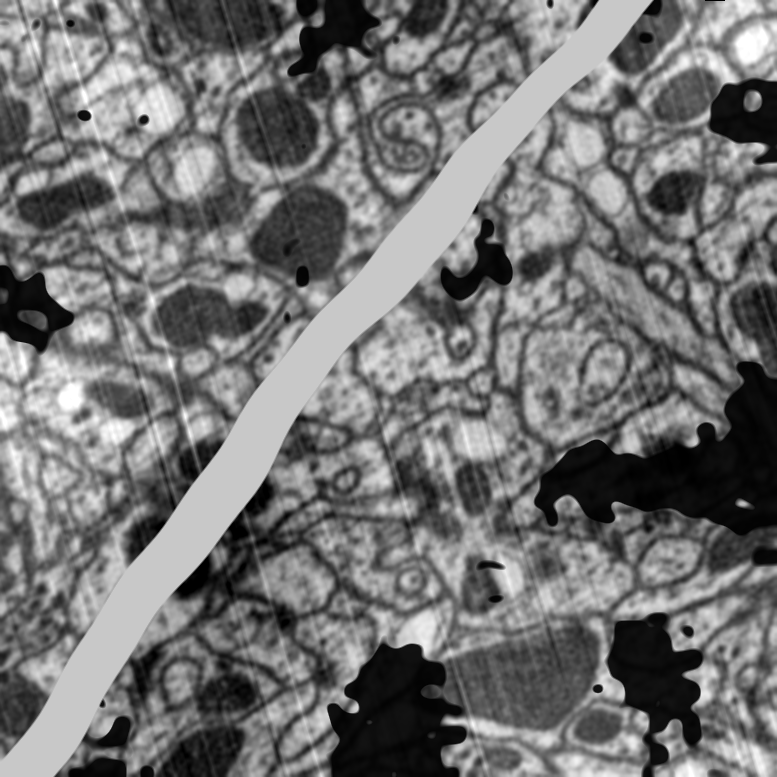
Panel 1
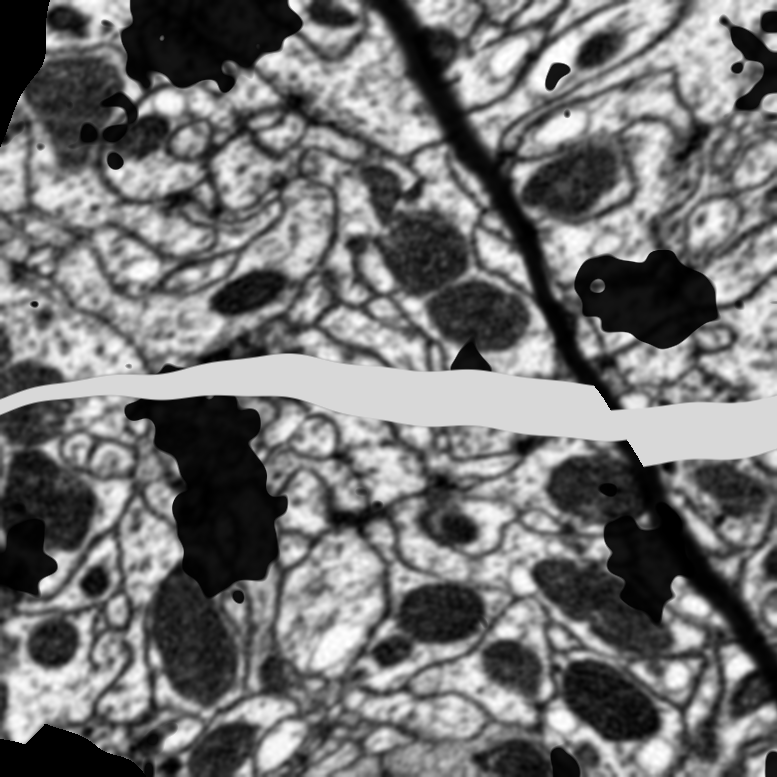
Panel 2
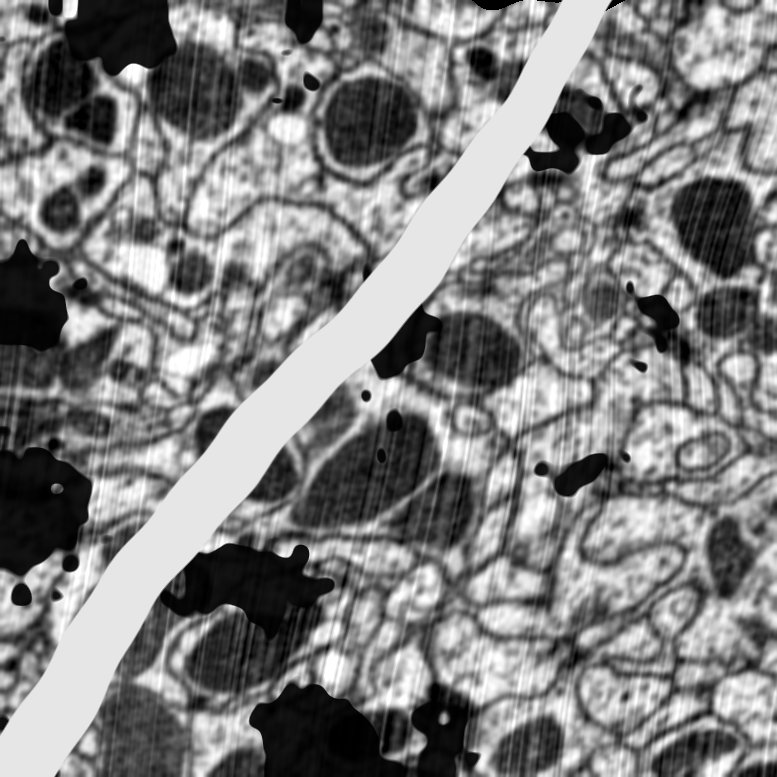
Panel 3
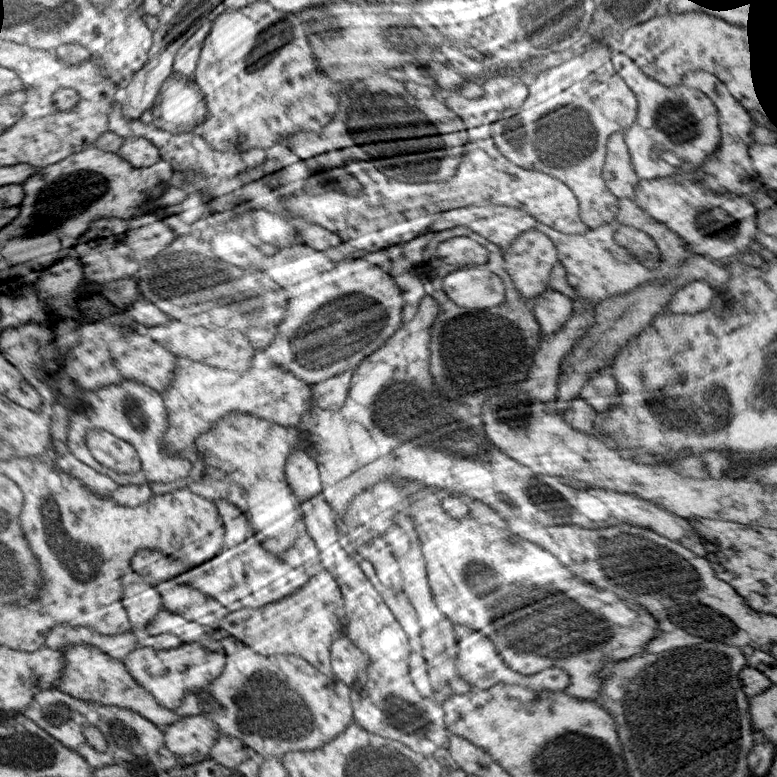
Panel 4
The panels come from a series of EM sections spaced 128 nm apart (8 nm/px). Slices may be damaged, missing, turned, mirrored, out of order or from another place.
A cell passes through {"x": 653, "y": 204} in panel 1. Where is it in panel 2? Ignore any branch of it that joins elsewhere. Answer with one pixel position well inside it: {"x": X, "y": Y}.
{"x": 98, "y": 575}

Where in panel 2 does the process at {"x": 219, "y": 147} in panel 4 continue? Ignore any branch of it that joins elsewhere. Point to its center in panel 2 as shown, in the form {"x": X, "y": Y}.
{"x": 194, "y": 660}

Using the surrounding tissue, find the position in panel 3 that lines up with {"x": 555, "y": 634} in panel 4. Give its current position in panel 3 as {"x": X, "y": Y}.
{"x": 236, "y": 664}

